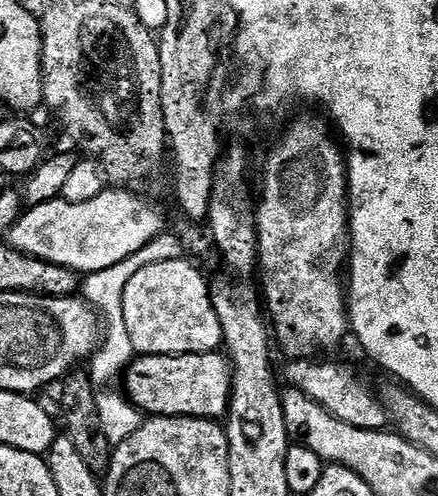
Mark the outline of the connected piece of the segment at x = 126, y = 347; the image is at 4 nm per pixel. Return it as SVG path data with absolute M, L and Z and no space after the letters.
M163 233L147 244L141 251L128 256L121 263L114 264L104 271L87 274L81 284L81 294L97 312L106 324L102 340L88 363L88 374L94 385L103 387L114 375L119 376L135 358L136 352L126 329L125 312L122 311L122 295L125 294L126 284L142 267L156 262L179 261L185 256L184 248L177 234Z

